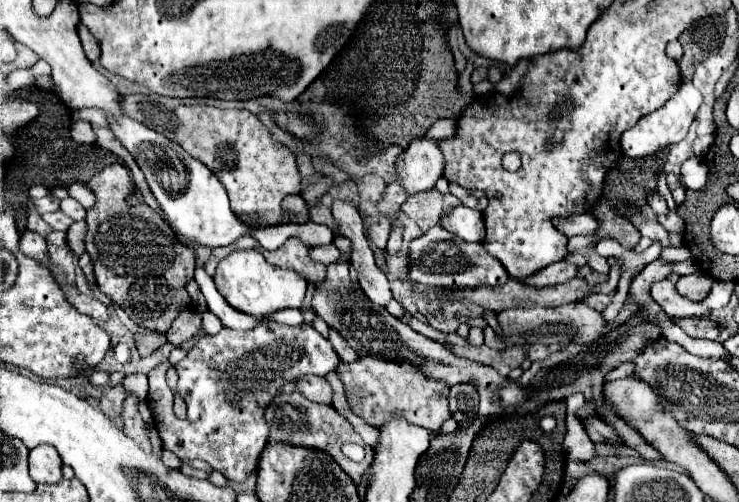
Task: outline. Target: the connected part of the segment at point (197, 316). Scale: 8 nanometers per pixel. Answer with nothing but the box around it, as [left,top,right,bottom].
[167,309,201,345]

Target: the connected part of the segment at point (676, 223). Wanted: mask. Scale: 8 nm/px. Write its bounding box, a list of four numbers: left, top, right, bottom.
[659,211,683,233]

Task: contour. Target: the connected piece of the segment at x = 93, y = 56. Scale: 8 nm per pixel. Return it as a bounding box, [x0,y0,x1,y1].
[77,23,101,61]

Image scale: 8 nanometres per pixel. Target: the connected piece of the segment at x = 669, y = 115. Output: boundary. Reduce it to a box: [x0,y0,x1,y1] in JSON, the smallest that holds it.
[621,82,701,159]

